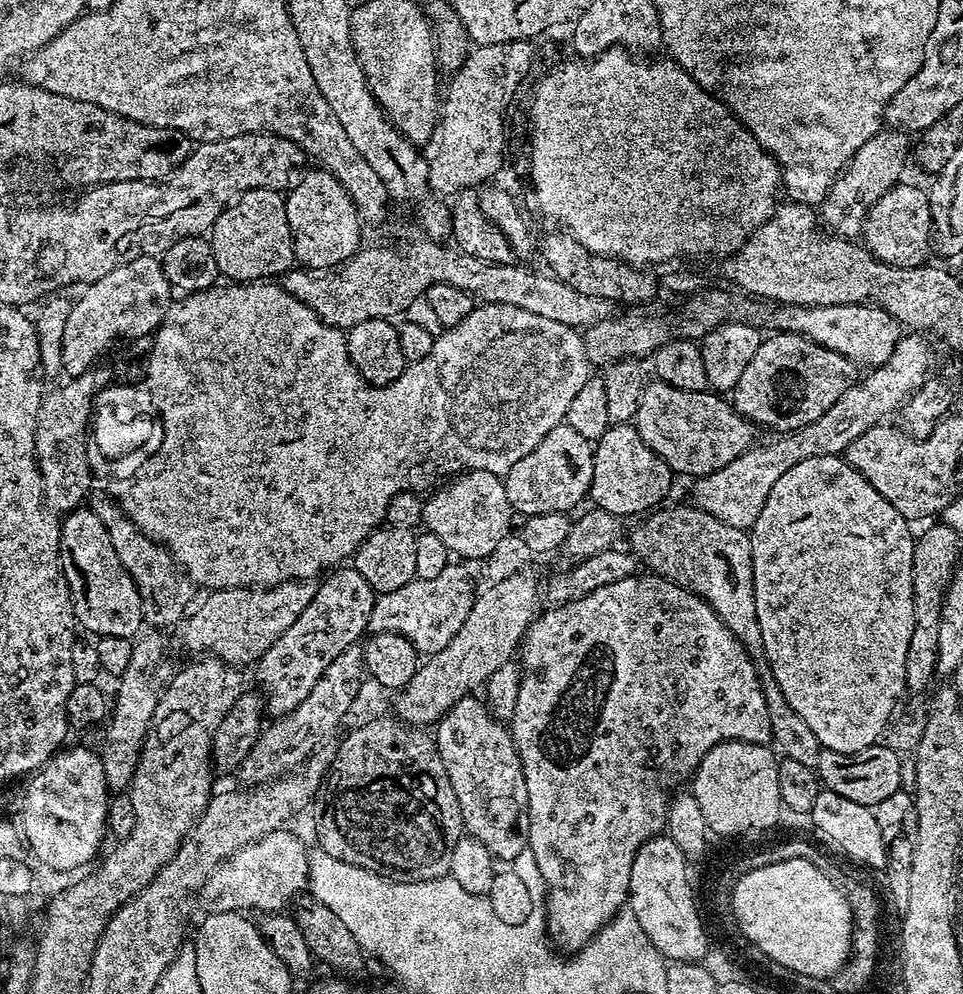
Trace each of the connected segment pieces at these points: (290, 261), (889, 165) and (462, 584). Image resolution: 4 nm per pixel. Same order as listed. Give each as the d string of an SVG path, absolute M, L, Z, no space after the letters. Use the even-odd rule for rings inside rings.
M255 188L220 212L210 229L215 261L230 282L260 282L281 277L295 267L292 235L285 212L285 197L277 190Z
M881 130L858 150L851 163L844 168L826 198L818 206L818 215L825 225L838 236L847 240L856 240L864 231L864 219L868 212L886 194L889 188L895 188L900 176L910 164L909 133L903 130ZM888 131L888 132L887 132ZM900 176L900 177L899 177Z
M450 566L429 580L414 579L402 590L390 590L377 595L374 610L368 619L368 632L389 632L406 638L420 654L440 652L462 630L462 622L472 609L474 591L462 569Z

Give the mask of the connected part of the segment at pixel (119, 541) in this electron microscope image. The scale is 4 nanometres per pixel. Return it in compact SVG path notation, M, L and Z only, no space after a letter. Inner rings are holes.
M92 494L87 497L86 504L94 514L98 514L98 518L102 518L102 526L106 526L106 534L110 534L110 543L118 554L118 562L122 562L126 574L130 574L138 590L143 623L152 628L172 628L177 623L177 627L193 607L192 581L184 575L180 565L168 553L168 549L161 548L150 537L142 534L111 496Z

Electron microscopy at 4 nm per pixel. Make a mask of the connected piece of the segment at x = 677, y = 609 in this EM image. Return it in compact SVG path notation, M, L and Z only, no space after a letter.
M637 574L602 586L581 600L571 600L568 604L552 606L547 610L549 612L541 611L537 615L520 642L518 664L522 675L517 705L510 719L510 731L524 771L522 791L526 797L526 848L530 856L532 852L532 860L548 887L546 932L551 943L561 953L575 954L585 948L596 933L627 905L634 858L647 840L661 835L668 827L670 793L679 789L683 785L680 783L695 773L702 758L714 746L725 743L729 738L742 740L745 744L767 745L771 741L772 731L766 698L760 689L760 677L756 675L753 657L748 655L736 635L714 614L711 606L694 593L668 580L661 580L655 574Z

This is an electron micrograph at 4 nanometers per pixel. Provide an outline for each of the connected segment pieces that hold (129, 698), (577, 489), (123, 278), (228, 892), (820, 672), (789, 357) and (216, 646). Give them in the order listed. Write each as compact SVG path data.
M144 640L141 644L137 643L132 650L132 657L130 658L130 666L126 666L126 670L124 671L123 676L119 677L118 684L120 684L120 689L116 692L116 700L114 696L114 703L110 708L110 715L107 717L106 725L108 724L108 729L104 732L104 749L99 749L98 755L100 757L100 761L102 762L102 770L106 776L106 782L108 783L109 789L113 793L120 794L125 791L131 785L132 775L136 772L136 763L140 760L140 748L144 745L144 739L146 738L146 734L148 733L148 727L150 726L150 722L152 721L152 715L154 714L154 710L156 709L156 702L158 699L157 693L154 691L152 693L152 684L148 681L148 675L152 672L152 667L156 664L156 659L160 656L160 644L156 640Z
M568 424L554 426L554 430L550 430L550 434L546 434L526 458L514 462L508 475L503 477L508 503L521 517L551 512L571 513L572 507L592 491L593 451L589 440L570 430Z
M142 254L134 262L121 263L104 278L86 286L80 300L71 305L64 327L61 362L67 377L73 379L88 372L90 362L99 359L120 338L119 330L126 328L132 320L131 306L139 297L142 275L155 273L157 268L158 262L153 255Z
M281 830L266 835L241 848L233 857L213 869L208 875L208 883L202 888L205 908L203 911L214 914L250 912L250 909L254 909L274 914L283 911L296 896L303 893L308 883L308 850L298 837L287 832Z
M819 456L818 458L810 458L809 460L798 462L798 466L786 470L786 474L782 474L782 478L778 478L778 482L774 482L774 490L770 490L770 494L766 498L766 506L762 506L762 514L758 514L756 523L750 529L750 535L752 537L752 565L754 566L754 598L756 599L758 622L762 630L762 642L764 643L763 655L768 659L768 665L774 674L774 678L778 682L778 686L782 690L782 694L786 694L786 702L790 702L790 706L794 710L798 710L798 718L802 718L802 722L806 722L806 726L810 726L810 730L814 730L821 749L858 753L866 747L875 745L885 735L886 729L893 719L894 713L892 711L896 708L896 699L902 694L905 695L906 650L910 650L910 634L914 630L914 598L912 597L912 549L914 547L914 532L912 536L912 532L908 528L911 528L909 521L905 520L902 514L898 514L898 510L894 510L894 506L890 502L886 502L886 498L882 498L882 494L878 494L878 490L874 490L874 486L870 486L870 482L866 482L866 478L862 478L860 472L851 468L848 465L847 459L841 458L840 456Z
M776 332L772 337L761 339L754 358L746 364L746 370L742 372L736 385L730 393L730 403L740 415L753 423L753 425L776 428L779 433L787 434L801 429L810 422L830 410L850 390L856 376L857 365L847 360L842 354L814 342L808 336L799 336L793 332Z
M309 578L285 580L283 584L260 586L255 590L252 588L226 588L213 591L209 595L212 597L200 609L197 607L183 621L184 644L190 651L200 652L196 654L207 654L209 657L223 660L229 666L255 665L266 654L266 650L270 650L270 646L274 646L274 642L278 642L278 638L282 638L282 634L286 634L286 630L290 630L290 626L294 626L298 614L302 614L302 610L306 610L306 606L310 606L310 598L314 598L316 585L317 581Z

